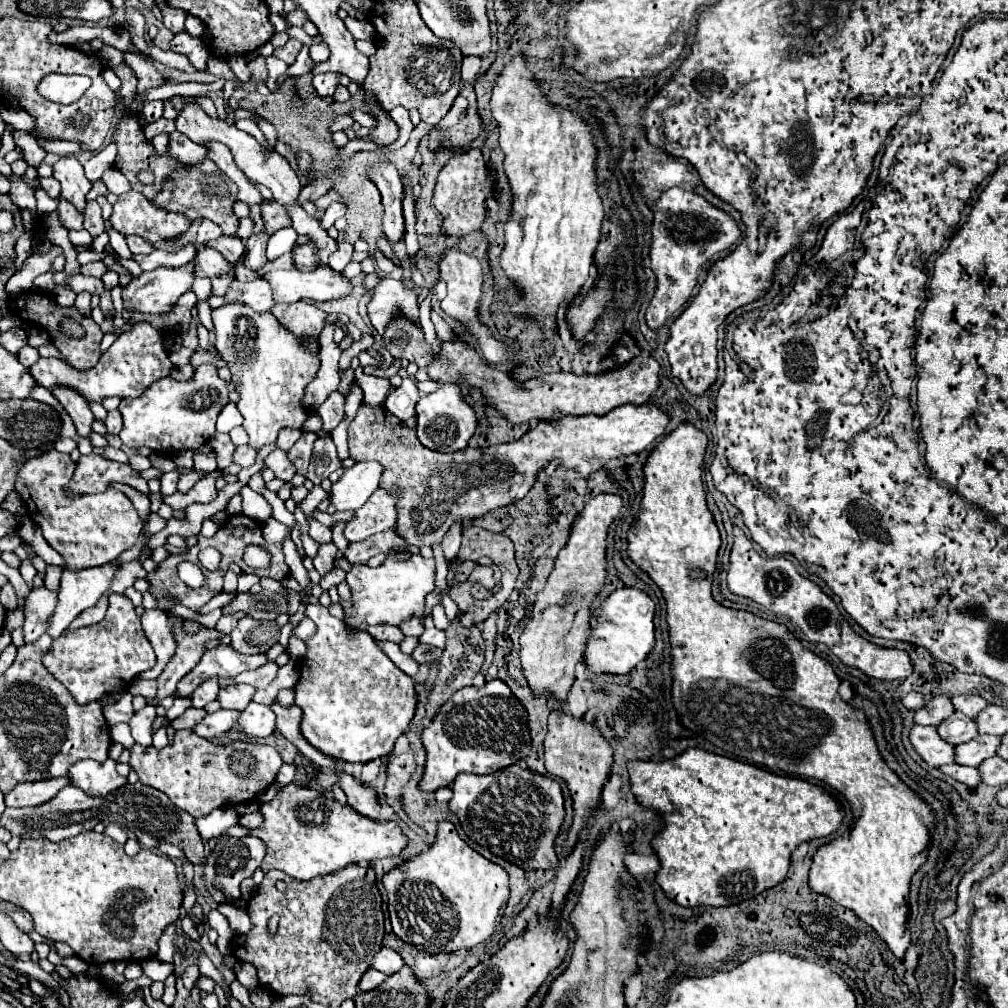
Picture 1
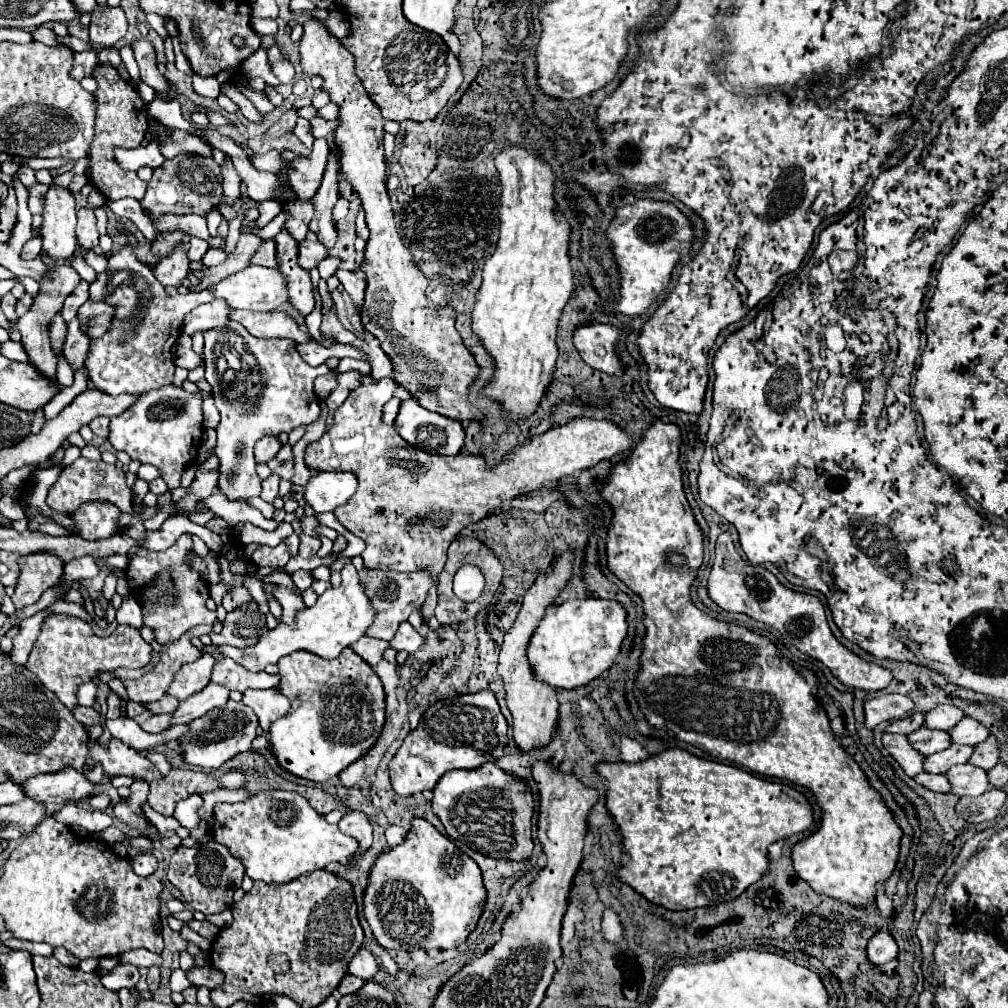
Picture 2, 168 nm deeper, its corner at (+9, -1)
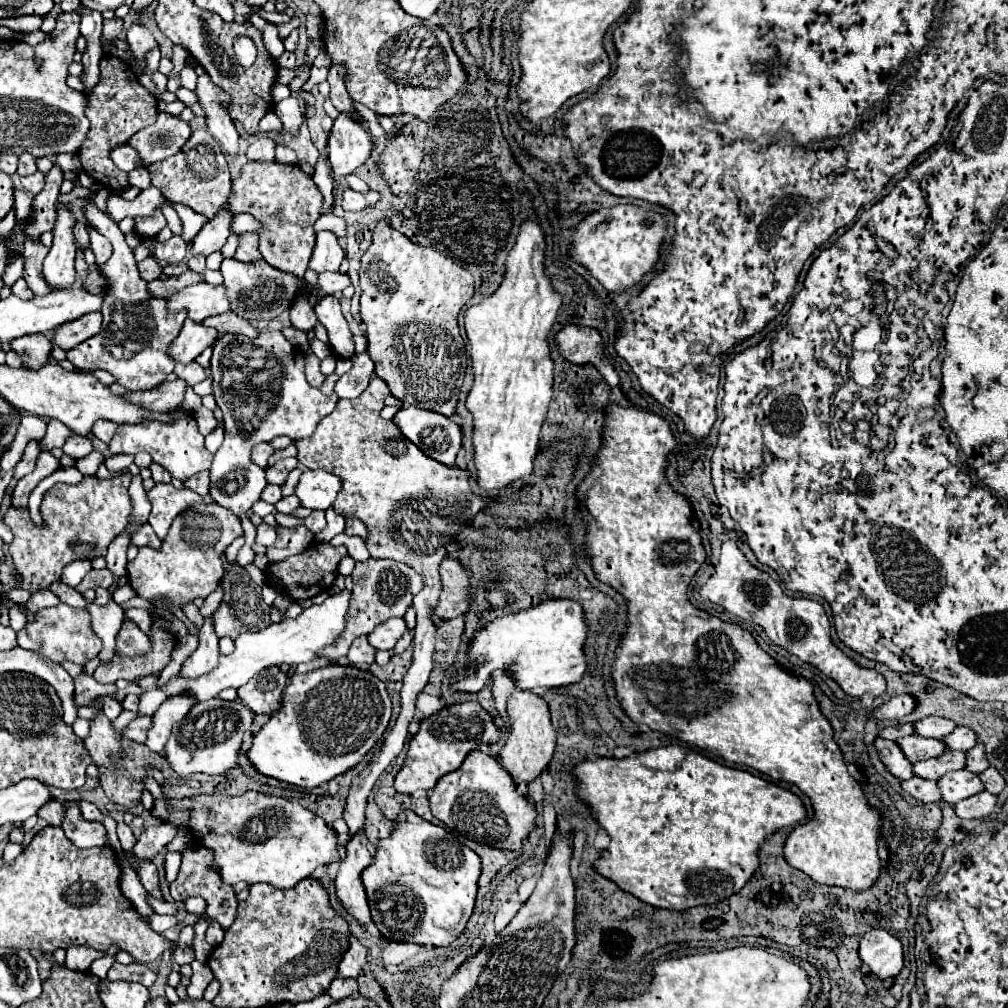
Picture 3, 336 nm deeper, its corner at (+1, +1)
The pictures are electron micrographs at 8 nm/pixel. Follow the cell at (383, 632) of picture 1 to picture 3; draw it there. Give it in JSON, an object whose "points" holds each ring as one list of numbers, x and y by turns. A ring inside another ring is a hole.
{"points":[[358,637,352,643,352,647,350,647,350,651,348,651,346,657,354,665,370,665,370,663,374,663,374,653,376,653,376,649,372,649,368,645,368,639,366,637]]}

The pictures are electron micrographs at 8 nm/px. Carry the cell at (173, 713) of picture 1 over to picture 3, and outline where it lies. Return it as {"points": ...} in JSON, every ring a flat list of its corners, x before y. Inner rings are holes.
{"points":[[86,673,74,677,74,697,76,697,78,705,88,705,90,699,94,699,98,695,110,695,114,689,116,689,116,685,102,685]]}

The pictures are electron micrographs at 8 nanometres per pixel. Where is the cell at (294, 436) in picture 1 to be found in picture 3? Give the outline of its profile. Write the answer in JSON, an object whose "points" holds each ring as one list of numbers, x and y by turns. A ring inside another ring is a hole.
{"points":[[260,443,256,447,252,447,252,463,260,465,260,467,266,467,268,465,268,457,274,453,272,445,270,443]]}

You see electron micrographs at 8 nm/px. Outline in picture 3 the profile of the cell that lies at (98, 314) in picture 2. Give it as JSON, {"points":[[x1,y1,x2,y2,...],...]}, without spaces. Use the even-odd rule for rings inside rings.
{"points":[[88,313,76,321,70,321,68,325,60,325,60,329,54,331,52,341,60,349,68,351,68,349,74,349,76,345,80,345,82,341,98,335,102,329,100,325,102,325,102,315,100,313]]}

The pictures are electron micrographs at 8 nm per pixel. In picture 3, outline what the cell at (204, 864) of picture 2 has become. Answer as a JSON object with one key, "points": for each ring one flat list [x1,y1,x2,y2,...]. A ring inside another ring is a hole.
{"points":[[190,847,182,853,182,867,180,867,180,873,178,873,178,879,170,885,170,895,174,901,186,901,188,897,194,897,194,895,200,895,206,903,208,903,208,917,220,917,220,925,224,931,230,929,234,917,236,917,236,895,234,895,234,889,232,885,226,885,222,883,220,875,210,869,210,861,212,861,212,853,204,847]]}

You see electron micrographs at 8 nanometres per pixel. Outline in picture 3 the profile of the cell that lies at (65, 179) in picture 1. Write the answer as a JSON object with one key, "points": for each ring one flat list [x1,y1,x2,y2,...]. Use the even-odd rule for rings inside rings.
{"points":[[58,209,58,221,54,225,54,243,44,259,44,279,52,291,68,289,76,281,74,271,74,215,66,209]]}

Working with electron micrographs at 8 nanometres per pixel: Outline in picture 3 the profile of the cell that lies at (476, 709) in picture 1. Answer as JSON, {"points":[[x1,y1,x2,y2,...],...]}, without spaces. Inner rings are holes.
{"points":[[478,703,448,705,448,707,440,709,438,713,434,713,430,719,424,719,420,723,420,731,410,739,406,761,394,779,394,789,398,793,406,793,406,795,410,795,418,789,428,791,436,785,436,781,442,775,456,771,472,749,478,749,480,743,492,745,500,737,502,737,502,733,498,731,498,727,492,723,490,715]]}

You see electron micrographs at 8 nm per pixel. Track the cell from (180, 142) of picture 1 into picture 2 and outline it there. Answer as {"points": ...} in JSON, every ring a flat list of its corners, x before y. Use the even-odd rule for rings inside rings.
{"points":[[156,137,148,147,136,147,136,149,116,149,116,159,124,169,138,169,142,165,160,167,166,159,159,147,159,139]]}

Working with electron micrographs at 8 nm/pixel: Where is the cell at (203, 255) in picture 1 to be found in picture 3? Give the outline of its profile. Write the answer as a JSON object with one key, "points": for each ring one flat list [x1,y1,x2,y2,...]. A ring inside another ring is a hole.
{"points":[[148,257,148,259,140,261,138,263,138,269,140,269,140,277,144,277,144,281,154,281,162,273,162,267,158,265,156,257]]}

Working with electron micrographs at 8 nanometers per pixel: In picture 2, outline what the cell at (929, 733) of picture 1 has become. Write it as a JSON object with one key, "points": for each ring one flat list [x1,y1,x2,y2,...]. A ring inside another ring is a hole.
{"points":[[884,733,882,735,884,747,890,751,890,755,902,765,906,775,916,777,920,771,924,771,924,755,912,747,906,735,902,733]]}

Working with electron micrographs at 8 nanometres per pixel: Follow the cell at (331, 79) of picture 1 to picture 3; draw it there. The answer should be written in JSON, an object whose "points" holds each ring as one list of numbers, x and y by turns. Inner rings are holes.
{"points":[[260,137,256,139,248,149,246,149,246,157,248,161,274,161,274,147,276,147,276,139,272,137]]}

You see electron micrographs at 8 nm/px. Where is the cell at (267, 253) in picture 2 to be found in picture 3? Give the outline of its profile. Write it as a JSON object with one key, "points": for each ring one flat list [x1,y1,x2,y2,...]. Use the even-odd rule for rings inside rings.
{"points":[[256,233,238,235,238,249,234,253,234,259,236,261,258,261,258,259,262,259,256,245,258,245,256,243]]}

